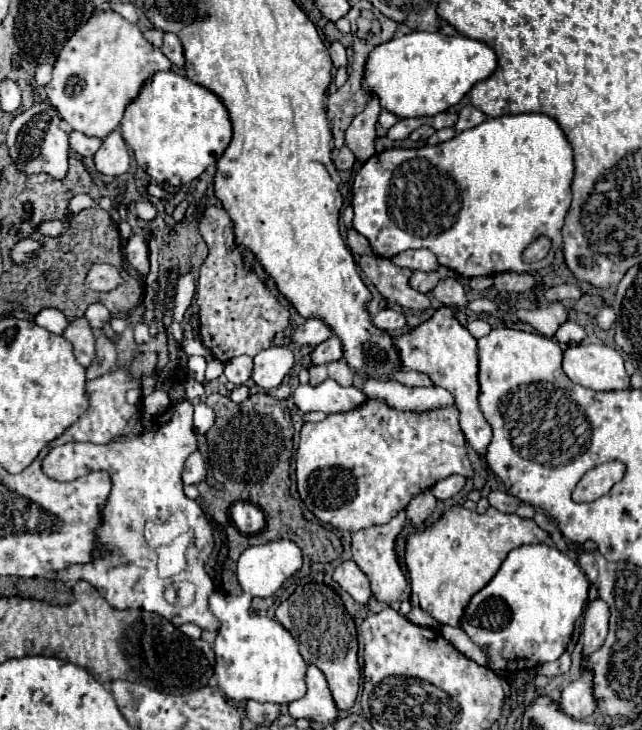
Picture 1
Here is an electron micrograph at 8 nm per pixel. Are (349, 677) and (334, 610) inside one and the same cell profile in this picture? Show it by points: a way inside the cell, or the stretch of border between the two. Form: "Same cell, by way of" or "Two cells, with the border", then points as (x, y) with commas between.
Same cell, by way of (344, 673)

